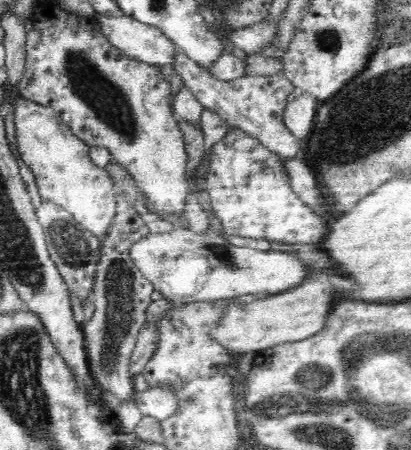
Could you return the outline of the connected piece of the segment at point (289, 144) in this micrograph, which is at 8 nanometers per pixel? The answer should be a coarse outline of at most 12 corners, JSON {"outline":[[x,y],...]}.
{"outline":[[181,50],[174,71],[198,102],[285,160],[284,73],[222,80]]}

